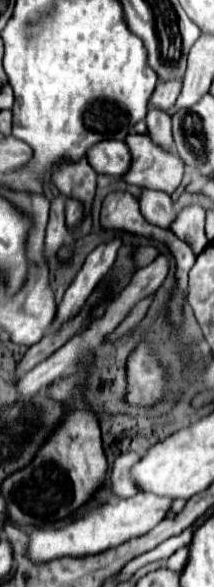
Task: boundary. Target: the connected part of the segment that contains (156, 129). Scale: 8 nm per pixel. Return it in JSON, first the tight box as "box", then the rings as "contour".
{"box":[146,106,174,148],"contour":[[[150,106],[148,108],[148,116],[146,116],[146,124],[148,124],[148,134],[150,138],[166,148],[174,148],[174,140],[172,140],[172,124],[170,124],[170,116],[168,112]]]}

